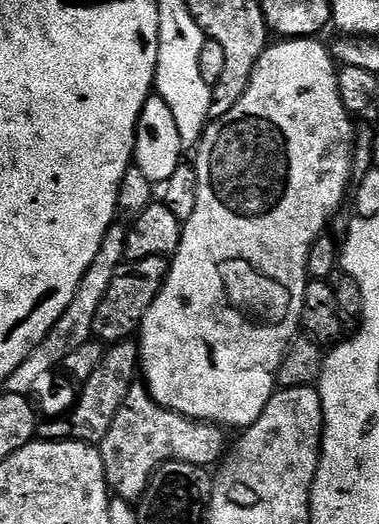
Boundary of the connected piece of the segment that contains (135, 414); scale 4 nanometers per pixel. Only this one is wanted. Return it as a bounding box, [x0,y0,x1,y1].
[99,384,227,503]

